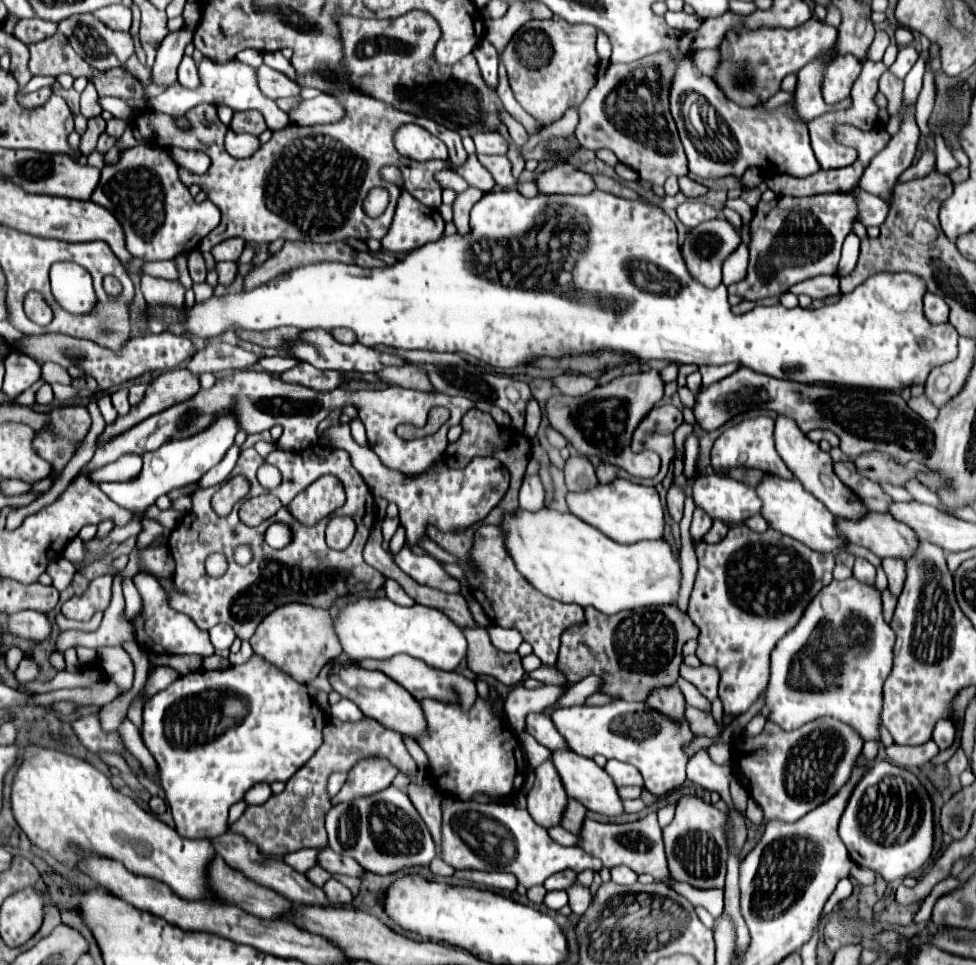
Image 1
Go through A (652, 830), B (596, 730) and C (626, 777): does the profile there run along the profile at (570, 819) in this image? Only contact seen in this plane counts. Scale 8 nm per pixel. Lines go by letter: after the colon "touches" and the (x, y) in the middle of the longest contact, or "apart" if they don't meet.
A: touches (581, 826)
B: apart
C: apart

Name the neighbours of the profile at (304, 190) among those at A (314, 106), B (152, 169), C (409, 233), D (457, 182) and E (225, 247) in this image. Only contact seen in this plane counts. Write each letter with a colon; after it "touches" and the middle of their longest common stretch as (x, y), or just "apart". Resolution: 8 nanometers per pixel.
A: touches (326, 123)
B: touches (216, 226)
C: touches (396, 204)
D: touches (437, 180)
E: touches (227, 239)

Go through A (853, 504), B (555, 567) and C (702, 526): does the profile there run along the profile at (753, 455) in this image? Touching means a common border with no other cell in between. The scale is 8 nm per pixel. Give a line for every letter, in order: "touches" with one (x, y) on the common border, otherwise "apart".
A: touches (786, 465)
B: apart
C: apart

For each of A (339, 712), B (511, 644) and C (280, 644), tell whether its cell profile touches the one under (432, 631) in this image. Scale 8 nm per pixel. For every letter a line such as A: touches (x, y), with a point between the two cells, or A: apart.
A: apart
B: apart
C: touches (337, 636)

